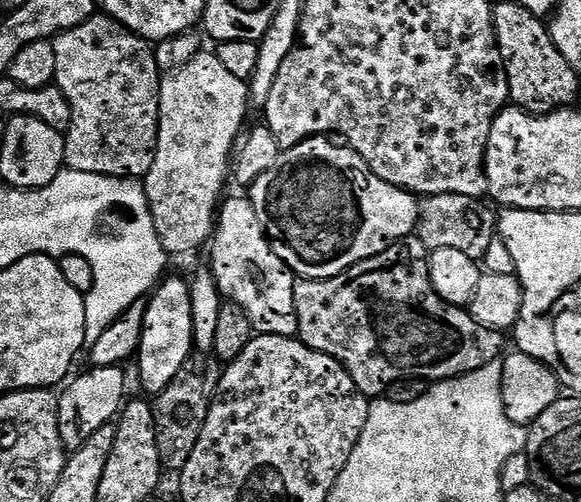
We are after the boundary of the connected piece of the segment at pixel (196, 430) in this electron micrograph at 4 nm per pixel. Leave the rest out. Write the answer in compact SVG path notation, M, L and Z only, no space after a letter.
M192 354L185 366L177 370L177 378L154 397L157 450L160 465L166 471L168 468L172 474L178 474L185 462L189 462L189 454L193 454L193 446L197 446L197 438L201 438L201 426L205 426L205 418L209 418L211 401L215 399L215 389L222 377L223 368L214 355Z

